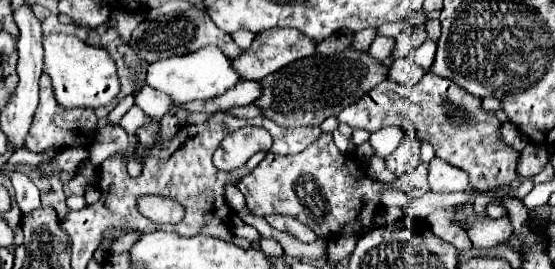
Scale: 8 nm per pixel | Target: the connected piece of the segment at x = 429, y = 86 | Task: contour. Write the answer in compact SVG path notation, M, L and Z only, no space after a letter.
M426 72L424 78L412 88L392 80L380 82L376 88L356 100L356 104L344 108L338 114L338 122L346 122L352 128L364 128L368 132L398 126L406 136L430 142L438 158L452 166L464 168L474 190L496 190L498 186L508 186L516 178L520 154L498 138L500 120L496 114L486 112L480 98L464 92L464 88L452 80L434 76L430 72Z

